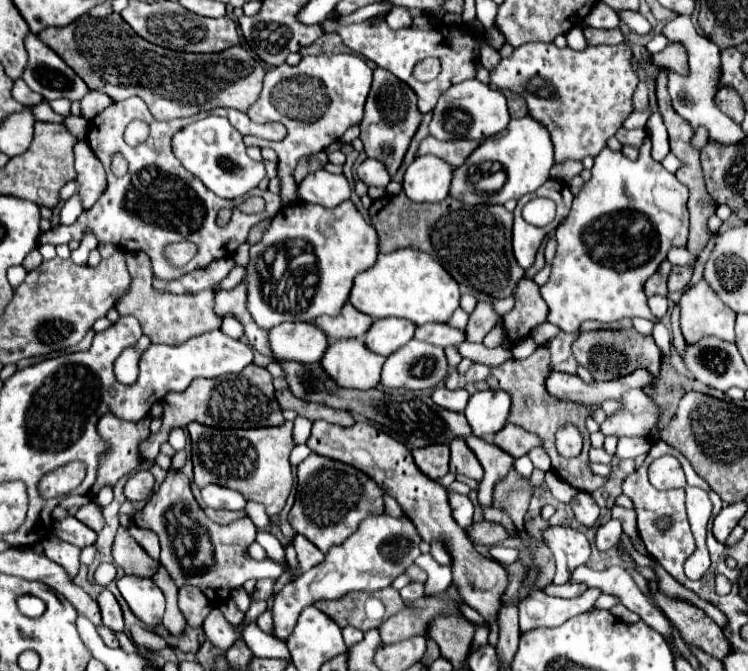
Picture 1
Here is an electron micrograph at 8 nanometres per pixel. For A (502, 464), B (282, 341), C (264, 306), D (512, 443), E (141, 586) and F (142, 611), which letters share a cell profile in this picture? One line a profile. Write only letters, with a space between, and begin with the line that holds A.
A
B
C
D
E F

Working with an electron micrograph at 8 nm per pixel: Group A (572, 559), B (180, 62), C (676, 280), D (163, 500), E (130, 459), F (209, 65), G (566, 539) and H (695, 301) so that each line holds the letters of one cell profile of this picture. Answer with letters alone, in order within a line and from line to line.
A G
B F
C
D
E
H

